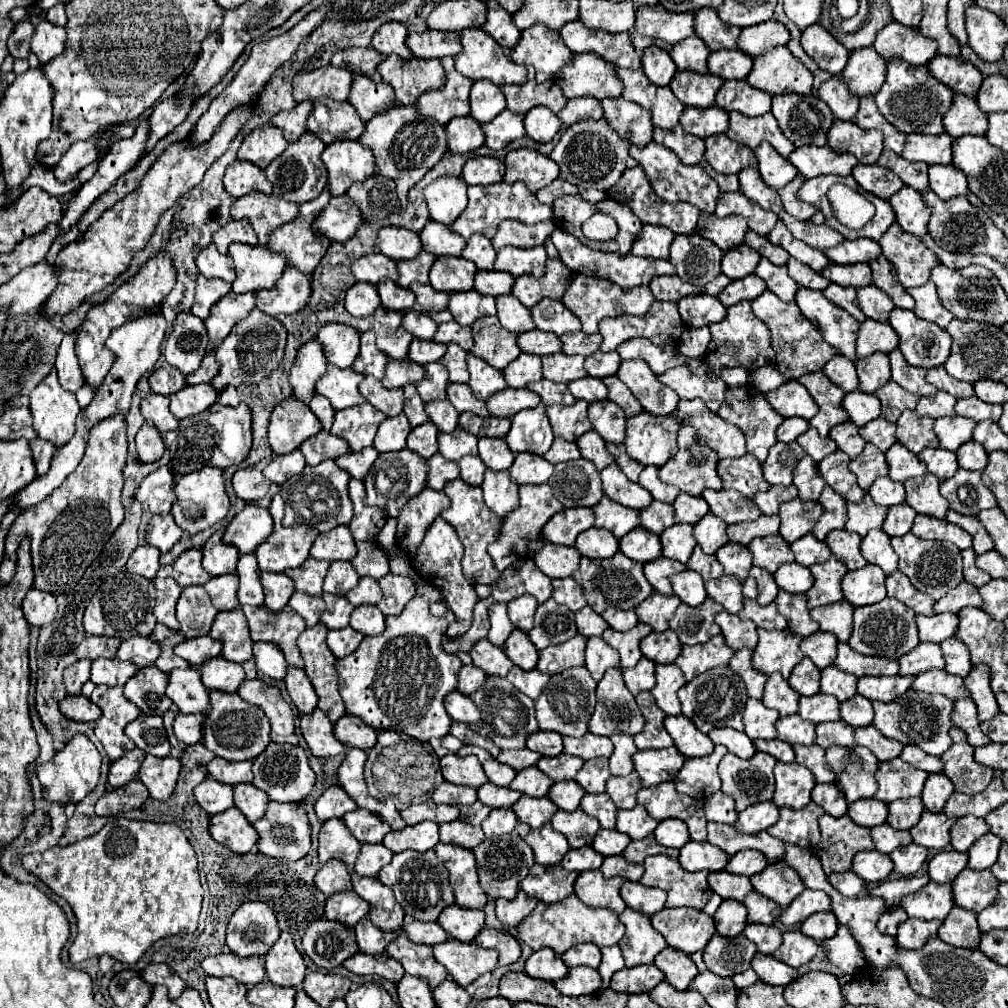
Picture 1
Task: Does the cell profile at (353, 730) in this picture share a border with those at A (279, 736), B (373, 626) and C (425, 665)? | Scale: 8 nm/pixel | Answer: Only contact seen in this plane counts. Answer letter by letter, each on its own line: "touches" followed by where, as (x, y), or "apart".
A: apart
B: apart
C: touches (363, 721)

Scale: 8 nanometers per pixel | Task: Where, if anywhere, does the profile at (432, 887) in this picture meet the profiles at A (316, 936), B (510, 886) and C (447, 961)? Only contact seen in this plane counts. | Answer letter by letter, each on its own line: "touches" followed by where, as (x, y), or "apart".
A: apart
B: apart
C: apart

